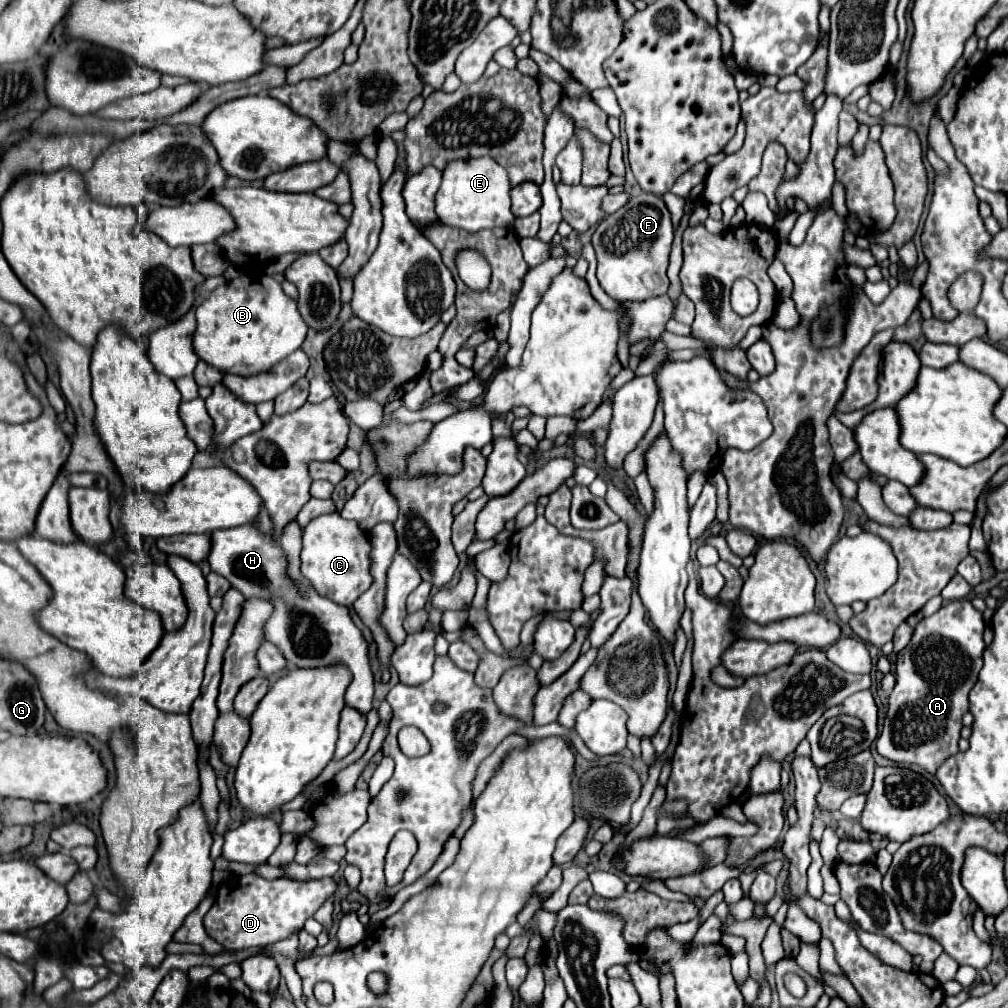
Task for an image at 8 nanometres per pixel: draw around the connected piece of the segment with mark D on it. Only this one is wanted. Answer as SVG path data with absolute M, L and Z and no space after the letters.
M243 875L221 885L217 899L203 919L205 931L211 939L221 943L229 951L241 951L249 947L273 945L303 929L305 921L337 893L335 877L293 881L293 879L263 879L259 875Z

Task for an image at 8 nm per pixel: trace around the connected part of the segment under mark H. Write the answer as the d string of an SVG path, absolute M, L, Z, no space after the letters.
M253 523L239 529L219 529L211 533L211 541L213 549L209 563L215 573L229 579L245 599L273 599L271 619L267 619L267 625L263 625L265 639L279 647L287 663L297 667L319 667L337 661L345 663L353 673L353 681L345 693L345 703L357 709L361 715L367 715L373 701L373 673L367 659L367 643L351 621L349 609L333 603L327 597L319 597L313 587L299 589L287 573L289 563L281 545L267 533L259 531L259 527Z

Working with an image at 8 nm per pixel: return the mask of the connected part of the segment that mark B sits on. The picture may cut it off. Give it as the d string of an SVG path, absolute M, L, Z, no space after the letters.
M241 275L215 287L195 309L195 317L195 353L219 371L243 377L271 369L271 365L299 349L307 335L297 301L285 295L281 285L269 275Z

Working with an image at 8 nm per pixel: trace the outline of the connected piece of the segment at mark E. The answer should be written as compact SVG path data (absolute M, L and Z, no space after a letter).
M493 157L451 161L443 169L443 183L435 195L435 213L443 225L477 233L481 229L511 227L515 217L509 199L509 175Z

